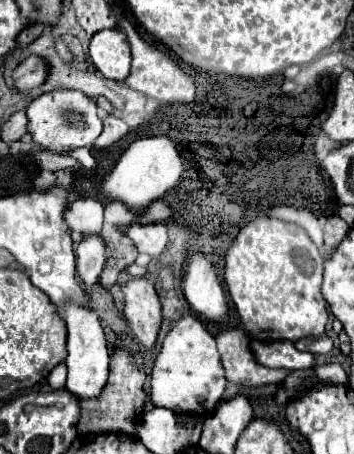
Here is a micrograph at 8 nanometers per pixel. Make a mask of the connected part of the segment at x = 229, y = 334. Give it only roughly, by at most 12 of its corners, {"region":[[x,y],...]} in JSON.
{"region":[[241,328],[215,341],[229,382],[283,382],[291,370],[261,366]]}

